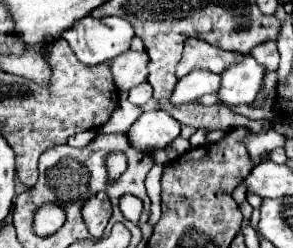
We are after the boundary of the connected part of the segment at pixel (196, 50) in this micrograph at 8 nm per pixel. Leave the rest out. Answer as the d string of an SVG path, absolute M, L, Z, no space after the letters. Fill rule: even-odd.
M187 38L183 58L181 58L179 66L177 66L177 76L179 78L185 76L195 66L219 74L221 70L225 70L225 64L235 62L237 58L241 58L239 52L223 52L221 48L211 46L201 38Z

